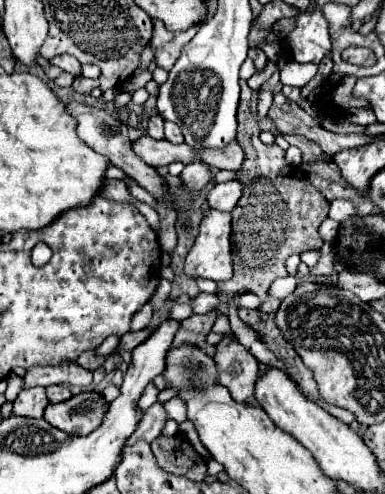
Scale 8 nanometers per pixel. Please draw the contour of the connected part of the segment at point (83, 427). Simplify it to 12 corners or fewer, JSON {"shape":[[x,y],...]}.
{"shape":[[96,391],[48,405],[44,419],[68,435],[98,429],[110,403]]}

